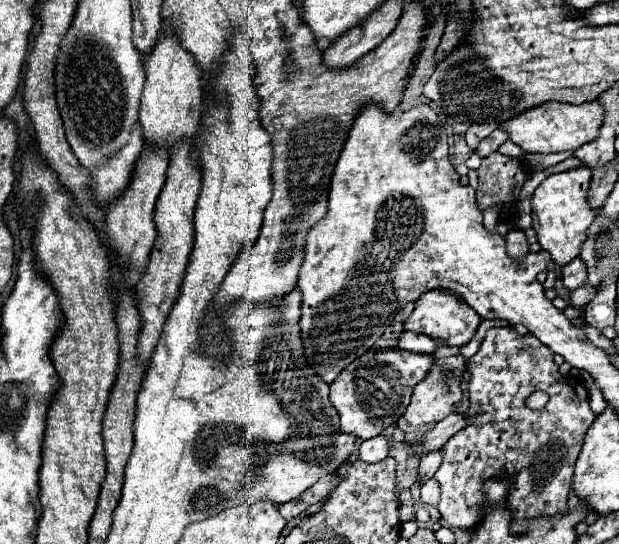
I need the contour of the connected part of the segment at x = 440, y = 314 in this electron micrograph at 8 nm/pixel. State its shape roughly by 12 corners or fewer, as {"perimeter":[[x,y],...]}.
{"perimeter":[[447,290],[425,292],[405,330],[439,346],[473,338],[479,314]]}

